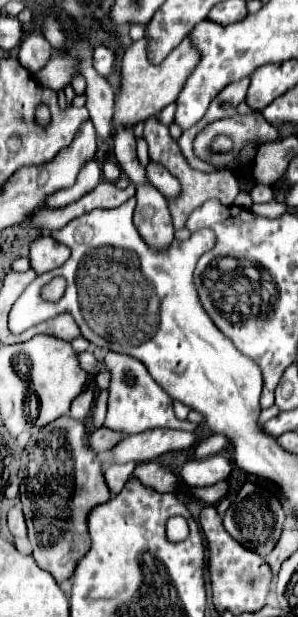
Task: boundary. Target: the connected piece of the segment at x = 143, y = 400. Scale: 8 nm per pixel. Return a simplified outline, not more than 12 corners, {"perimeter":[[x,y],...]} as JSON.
{"perimeter":[[107,352],[105,428],[197,430],[143,362]]}

